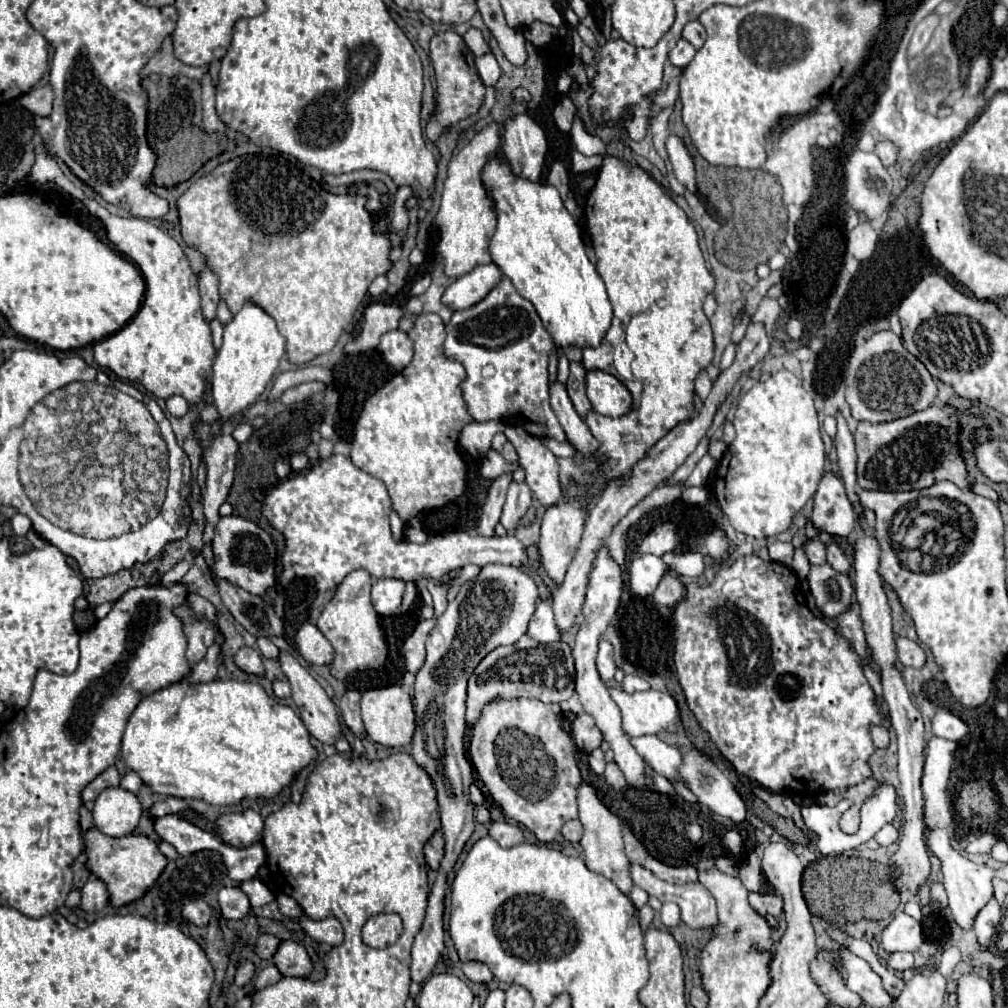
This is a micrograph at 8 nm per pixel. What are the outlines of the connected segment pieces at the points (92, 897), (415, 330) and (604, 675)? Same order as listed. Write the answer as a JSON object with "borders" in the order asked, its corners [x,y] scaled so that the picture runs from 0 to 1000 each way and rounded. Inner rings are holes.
{"borders":[[[[88,869],[88,873],[80,881],[80,885],[82,885],[80,901],[84,905],[98,905],[98,903],[102,903],[108,897],[106,879],[96,869]]],[[[416,312],[404,333],[410,339],[410,357],[404,365],[392,371],[392,375],[388,375],[380,385],[362,397],[352,419],[350,446],[346,452],[354,464],[382,478],[390,496],[390,506],[398,512],[398,516],[408,516],[418,506],[441,502],[460,489],[463,480],[462,462],[453,448],[453,435],[457,425],[467,419],[455,385],[457,377],[461,377],[461,365],[455,359],[439,353],[439,317],[434,312]]],[[[594,635],[594,649],[592,649],[592,665],[598,677],[608,675],[608,669],[612,665],[608,655],[608,641],[602,635]]]]}

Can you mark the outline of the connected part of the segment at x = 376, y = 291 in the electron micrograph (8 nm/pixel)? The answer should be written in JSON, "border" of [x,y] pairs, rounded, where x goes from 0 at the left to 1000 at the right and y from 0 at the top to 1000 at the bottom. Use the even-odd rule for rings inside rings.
{"border":[[[374,274],[374,276],[368,280],[368,284],[366,284],[366,292],[368,292],[368,296],[376,296],[376,294],[380,294],[382,288],[384,288],[384,284],[386,284],[384,274]]]}

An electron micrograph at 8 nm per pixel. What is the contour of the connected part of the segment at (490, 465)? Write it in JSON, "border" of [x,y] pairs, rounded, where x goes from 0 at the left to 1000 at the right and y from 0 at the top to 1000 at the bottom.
{"border":[[[485,446],[481,456],[479,456],[479,464],[477,464],[477,470],[479,474],[485,474],[485,476],[491,476],[495,474],[497,470],[503,470],[503,468],[511,468],[515,464],[513,458],[503,458],[495,448],[491,446]]]}

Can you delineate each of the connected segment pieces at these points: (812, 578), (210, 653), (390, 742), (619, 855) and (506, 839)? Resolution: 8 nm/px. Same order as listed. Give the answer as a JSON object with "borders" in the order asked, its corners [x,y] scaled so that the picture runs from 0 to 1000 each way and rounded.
{"borders":[[[[814,560],[805,562],[801,575],[811,595],[811,601],[818,611],[828,613],[842,601],[846,593],[846,581],[840,569],[826,565],[822,560]]],[[[217,627],[213,637],[207,641],[203,653],[197,659],[189,661],[189,669],[184,675],[188,675],[188,677],[207,677],[207,675],[211,675],[215,671],[215,663],[211,663],[211,659],[215,657],[215,651],[217,651],[217,647],[221,643],[221,637],[223,637],[223,633]]],[[[384,681],[384,683],[372,683],[364,685],[358,690],[358,708],[360,708],[360,718],[364,730],[378,740],[388,740],[388,742],[398,742],[406,740],[412,724],[412,706],[406,688],[398,681]]],[[[578,778],[574,782],[574,790],[572,790],[572,796],[574,796],[574,813],[578,817],[578,831],[576,831],[576,841],[578,841],[578,849],[580,849],[580,859],[586,863],[586,865],[592,865],[604,873],[608,873],[608,877],[612,877],[612,881],[618,885],[618,887],[624,887],[626,881],[628,881],[628,873],[624,869],[624,853],[620,849],[620,843],[618,843],[618,829],[616,829],[616,821],[618,821],[618,815],[608,810],[608,806],[604,806],[596,794],[592,792],[590,784],[582,778]]],[[[487,815],[485,829],[491,831],[499,841],[507,841],[519,835],[519,825],[515,823],[515,819],[505,815]]]]}

